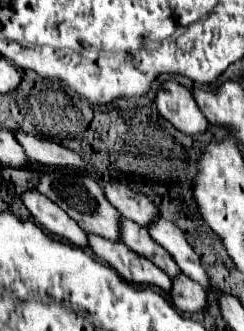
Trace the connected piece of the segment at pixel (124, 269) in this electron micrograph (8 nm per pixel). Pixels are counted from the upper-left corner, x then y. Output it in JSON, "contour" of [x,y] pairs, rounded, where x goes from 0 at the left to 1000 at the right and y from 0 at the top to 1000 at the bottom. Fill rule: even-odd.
{"contour":[[[365,713],[365,743],[422,792],[471,810],[520,852],[611,858],[660,870],[684,888],[701,882],[709,846],[602,779],[537,761],[504,731],[455,731],[422,725],[414,713]]]}

